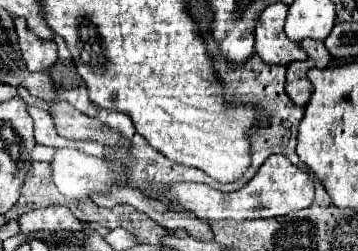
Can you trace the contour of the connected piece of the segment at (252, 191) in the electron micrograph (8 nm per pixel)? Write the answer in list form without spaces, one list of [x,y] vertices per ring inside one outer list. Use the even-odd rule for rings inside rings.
[[[269,155],[255,177],[237,191],[223,193],[201,183],[181,183],[171,185],[169,191],[163,193],[169,195],[169,199],[173,199],[175,203],[181,203],[181,207],[193,211],[199,219],[269,219],[309,207],[313,203],[315,185],[311,175],[297,169],[287,157]]]

